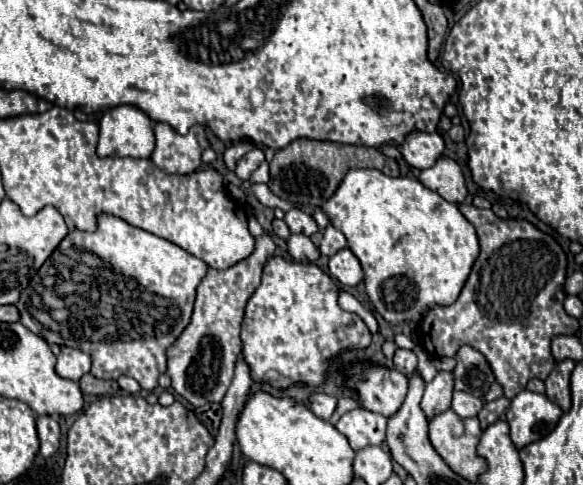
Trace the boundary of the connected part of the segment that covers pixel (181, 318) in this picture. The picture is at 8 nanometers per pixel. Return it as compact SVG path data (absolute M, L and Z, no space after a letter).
M99 214L95 232L71 230L45 264L21 292L17 310L21 324L47 340L49 344L83 350L93 360L93 376L117 380L119 376L135 378L143 390L155 390L159 374L167 370L165 350L179 338L191 320L195 288L207 272L207 264L177 244L151 232L135 228L125 220Z

